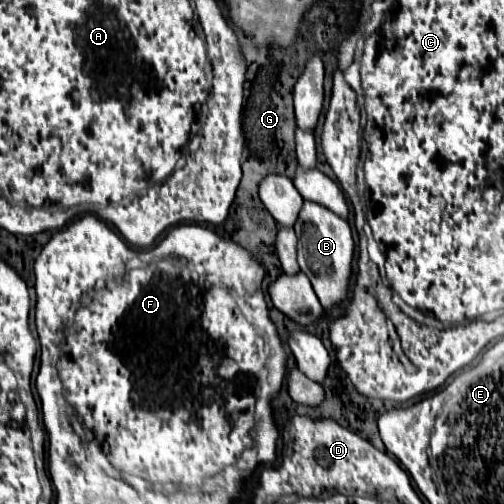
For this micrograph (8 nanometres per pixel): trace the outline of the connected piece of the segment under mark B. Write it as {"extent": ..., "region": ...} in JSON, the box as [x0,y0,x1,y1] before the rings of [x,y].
{"extent":[295,201,355,309],"region":[[[303,201],[303,209],[299,211],[299,217],[295,221],[295,235],[297,235],[299,267],[309,277],[321,305],[329,309],[331,305],[343,303],[349,295],[351,261],[355,249],[349,223],[319,203]]]}

